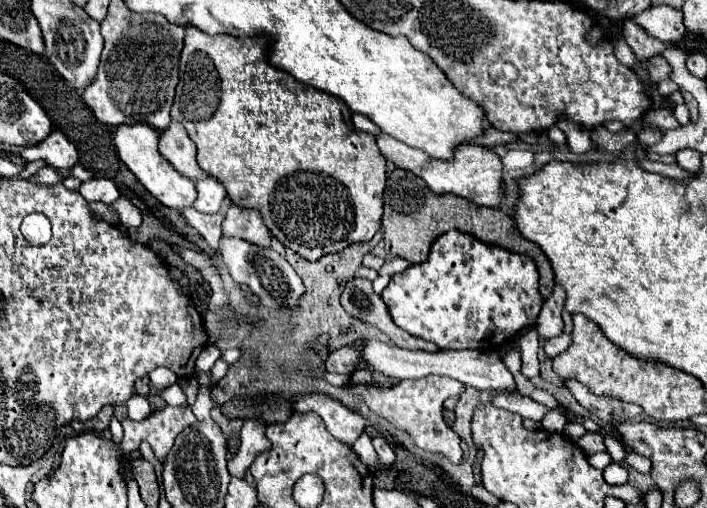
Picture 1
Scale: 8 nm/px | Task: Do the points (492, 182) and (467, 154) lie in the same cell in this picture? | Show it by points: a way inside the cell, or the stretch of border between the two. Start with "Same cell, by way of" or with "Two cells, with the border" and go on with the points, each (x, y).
Same cell, by way of (479, 168)

